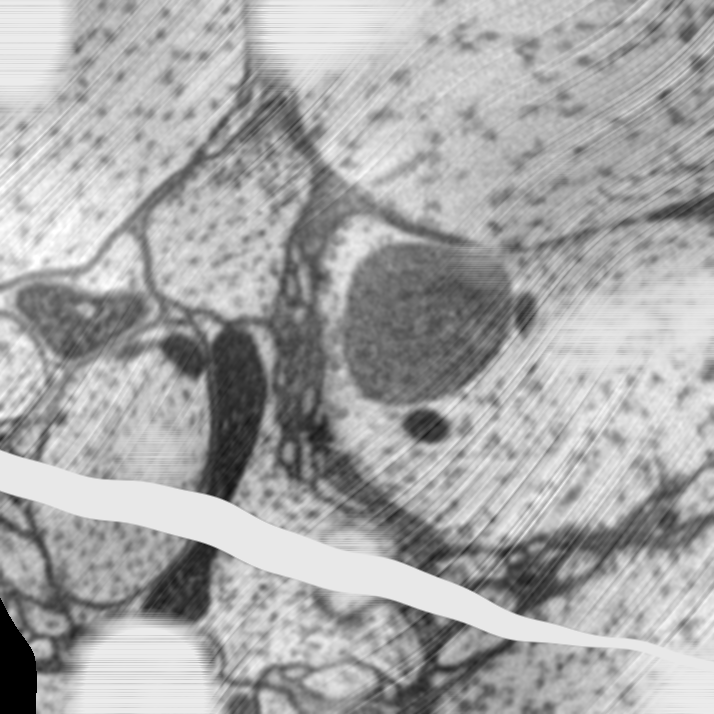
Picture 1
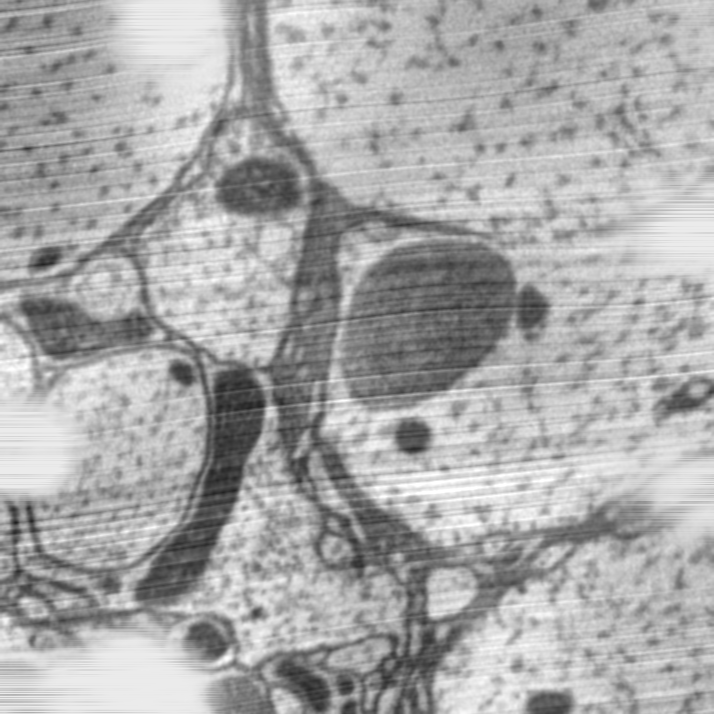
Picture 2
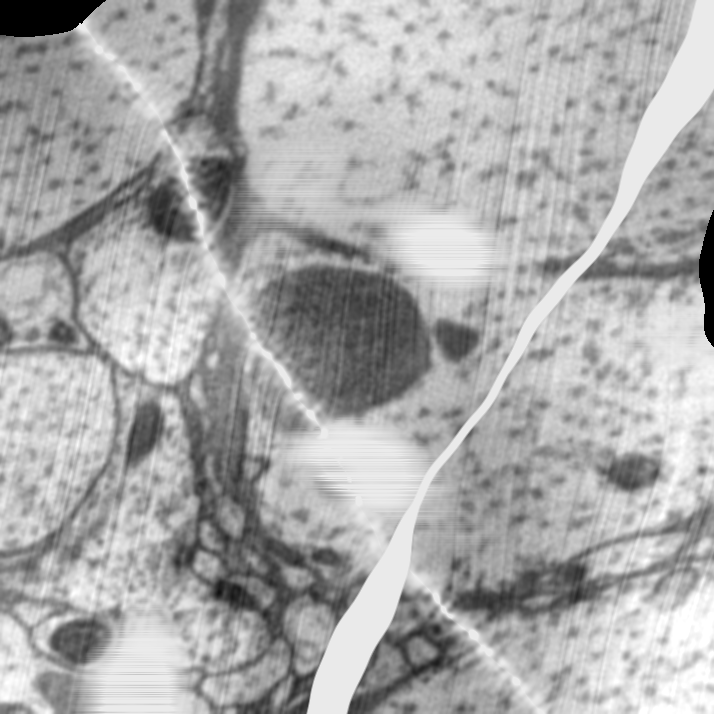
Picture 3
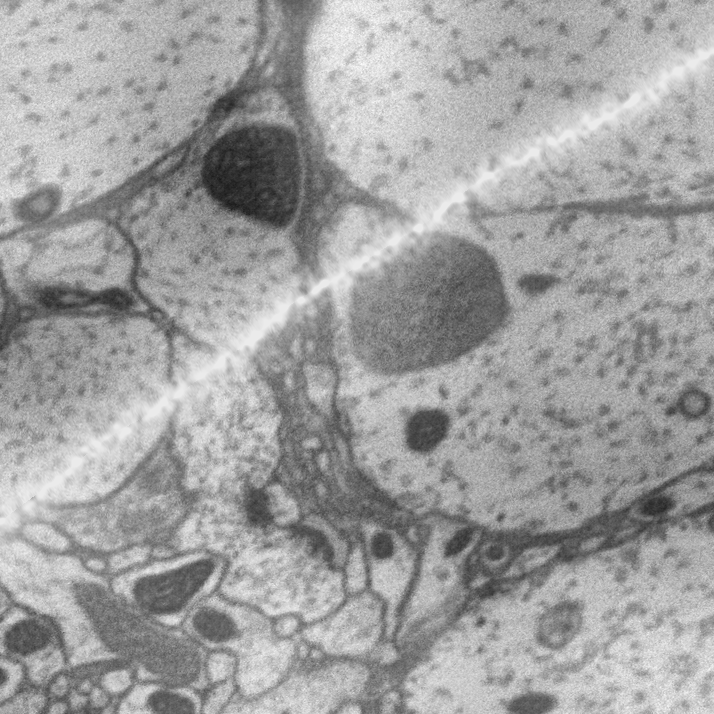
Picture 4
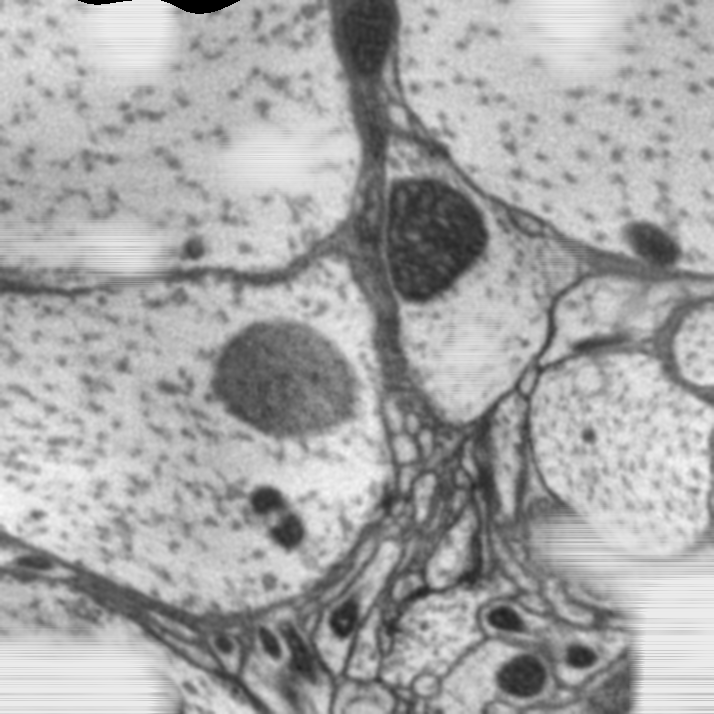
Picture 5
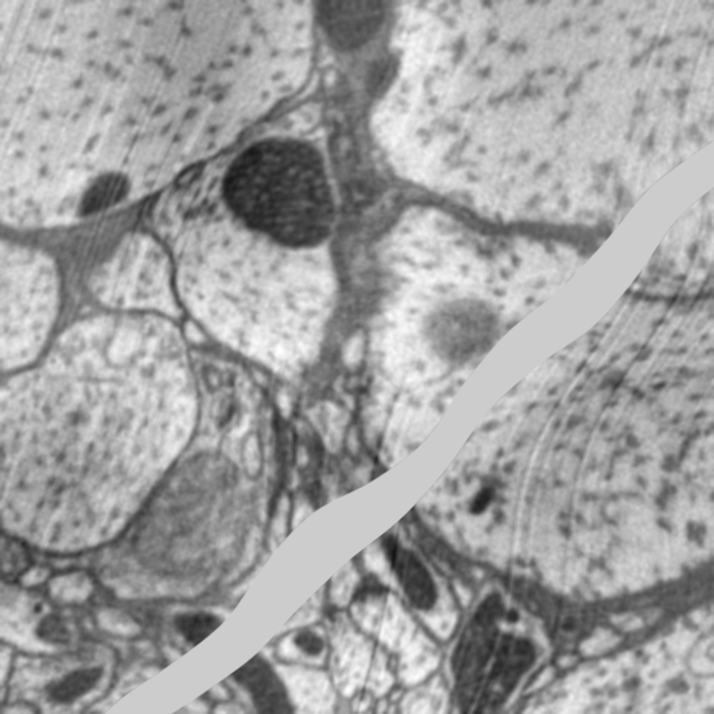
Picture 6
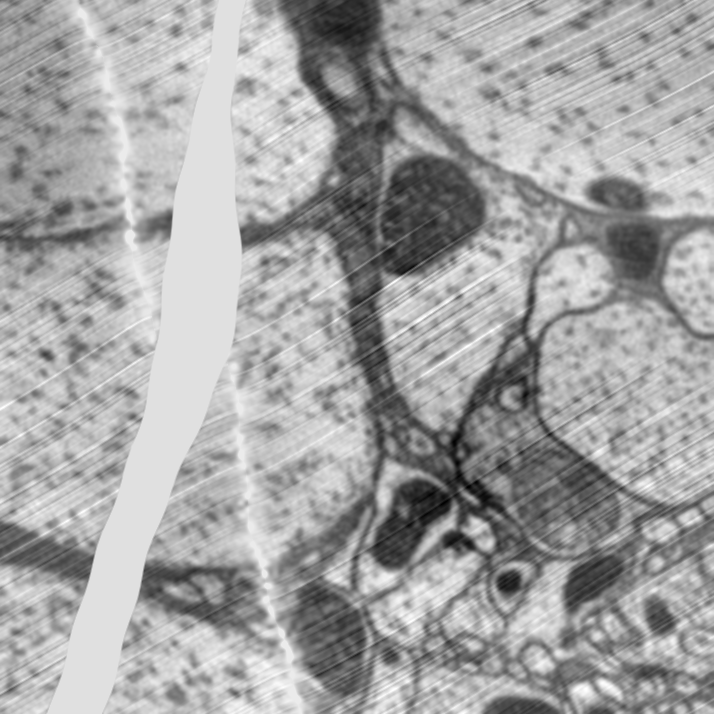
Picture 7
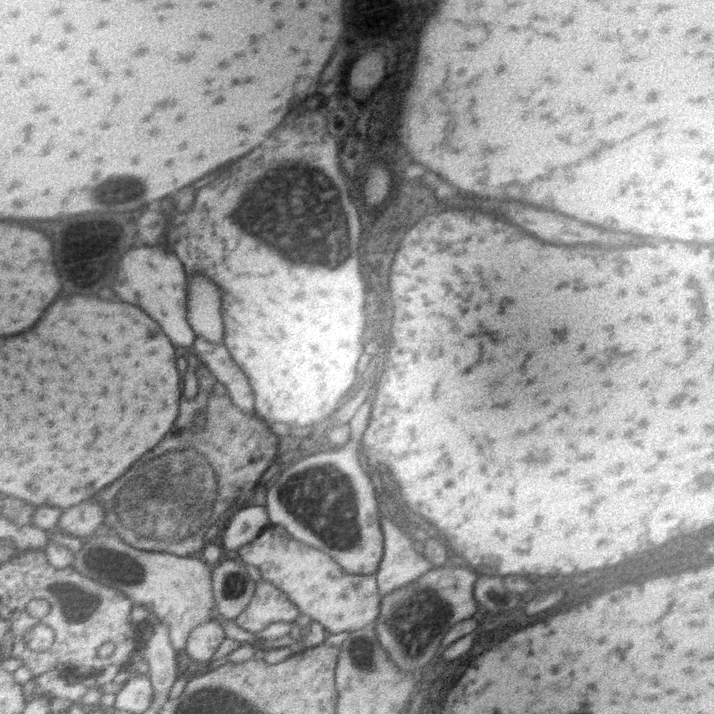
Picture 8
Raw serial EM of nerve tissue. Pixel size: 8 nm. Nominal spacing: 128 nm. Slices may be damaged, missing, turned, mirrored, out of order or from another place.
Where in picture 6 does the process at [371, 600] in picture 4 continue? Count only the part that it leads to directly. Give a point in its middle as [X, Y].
[425, 710]

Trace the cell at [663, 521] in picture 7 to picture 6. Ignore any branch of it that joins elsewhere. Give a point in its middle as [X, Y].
[69, 588]

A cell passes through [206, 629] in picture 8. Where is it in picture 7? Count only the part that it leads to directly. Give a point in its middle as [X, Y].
[536, 660]

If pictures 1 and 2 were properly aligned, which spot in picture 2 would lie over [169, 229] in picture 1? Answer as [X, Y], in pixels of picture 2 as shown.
[155, 257]

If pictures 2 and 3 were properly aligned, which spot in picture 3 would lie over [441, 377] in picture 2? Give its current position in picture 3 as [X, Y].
[341, 404]

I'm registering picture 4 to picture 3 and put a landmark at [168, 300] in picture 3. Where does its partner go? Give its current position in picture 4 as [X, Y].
[227, 264]

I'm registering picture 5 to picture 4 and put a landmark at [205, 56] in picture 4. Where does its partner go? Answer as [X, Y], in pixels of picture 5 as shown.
[462, 98]

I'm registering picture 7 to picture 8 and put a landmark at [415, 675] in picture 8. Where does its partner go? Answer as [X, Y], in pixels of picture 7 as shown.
[325, 689]

